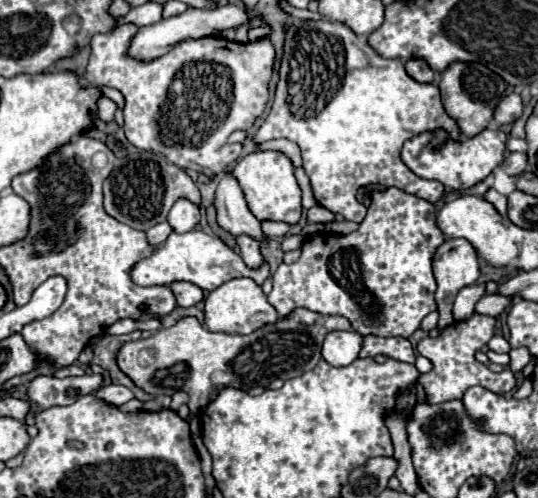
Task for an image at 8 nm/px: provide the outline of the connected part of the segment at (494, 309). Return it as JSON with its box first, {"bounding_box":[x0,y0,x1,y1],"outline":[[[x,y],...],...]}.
{"bounding_box":[476,294,510,316],"outline":[[[484,294],[482,300],[478,300],[478,304],[476,304],[476,312],[478,314],[488,314],[488,316],[500,316],[508,304],[510,304],[510,300],[506,296]]]}

